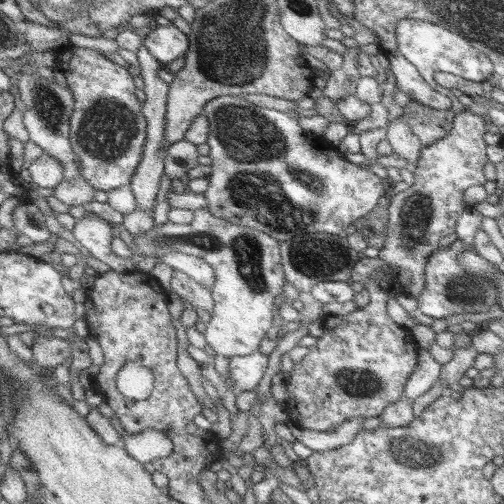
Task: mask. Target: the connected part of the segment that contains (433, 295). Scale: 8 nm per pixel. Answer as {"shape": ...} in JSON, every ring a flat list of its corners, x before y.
{"shape":[[456,239,450,248,442,248,435,251,426,262,424,275,426,286,417,300,418,310,430,318,445,319,453,314,470,314,470,312,488,312,497,309,499,306,499,290,495,284,484,275,470,275,464,272,464,268,458,264,458,257,464,251,473,249,472,245]]}

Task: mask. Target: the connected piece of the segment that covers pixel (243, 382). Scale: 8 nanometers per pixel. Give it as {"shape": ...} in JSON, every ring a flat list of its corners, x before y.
{"shape":[[259,350,246,356,230,358,228,378,230,388,235,388,236,393,256,390,267,366,268,355,260,353]]}

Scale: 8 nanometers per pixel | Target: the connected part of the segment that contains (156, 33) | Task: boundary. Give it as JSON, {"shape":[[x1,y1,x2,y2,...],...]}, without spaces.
{"shape":[[174,24,157,25,144,37,143,45,162,66,165,66,176,58,185,56,189,49,189,40,187,34,181,32]]}

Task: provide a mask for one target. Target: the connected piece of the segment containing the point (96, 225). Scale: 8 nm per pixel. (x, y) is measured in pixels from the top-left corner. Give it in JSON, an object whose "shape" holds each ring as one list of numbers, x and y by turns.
{"shape":[[88,212,86,216,75,219,72,232,74,238,82,244,82,248,88,250,92,258,107,264,115,272,134,271,134,260,120,258,112,252,112,227,108,225,108,221]]}

